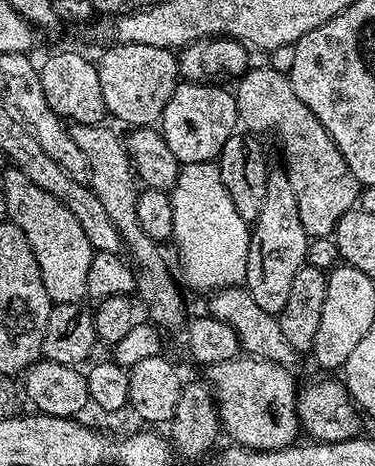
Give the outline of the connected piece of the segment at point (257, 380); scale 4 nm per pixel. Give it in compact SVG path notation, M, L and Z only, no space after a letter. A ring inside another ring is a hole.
M240 356L206 367L206 381L219 409L219 424L236 446L250 450L280 450L296 445L301 427L297 416L297 385L292 371L264 358ZM211 381L211 382L210 382Z

